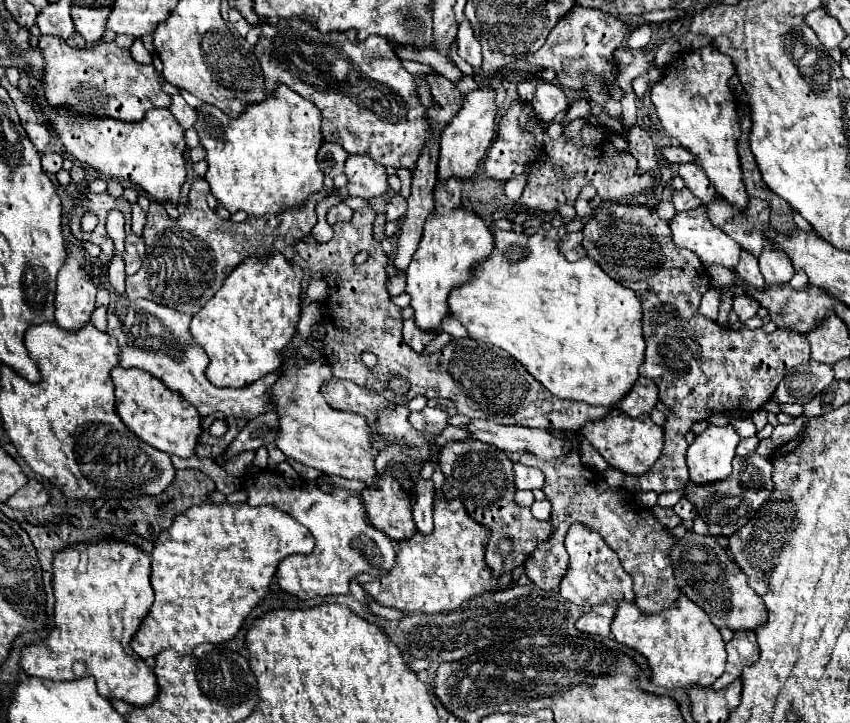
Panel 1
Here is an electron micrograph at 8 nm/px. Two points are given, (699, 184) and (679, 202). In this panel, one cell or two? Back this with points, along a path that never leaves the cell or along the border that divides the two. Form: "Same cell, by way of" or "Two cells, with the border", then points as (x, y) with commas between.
Two cells, with the border (686, 187), (689, 188), (691, 192), (694, 192), (695, 196), (701, 198), (701, 200), (703, 201), (703, 205)

